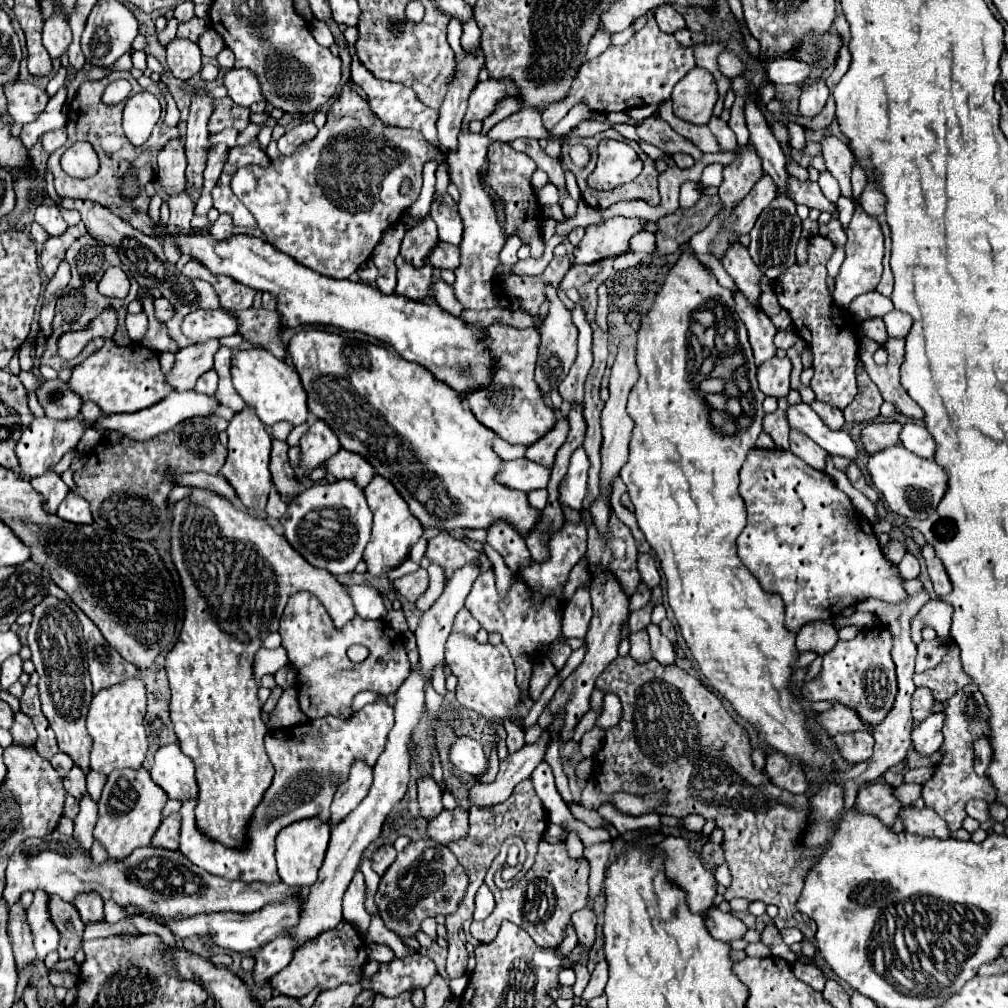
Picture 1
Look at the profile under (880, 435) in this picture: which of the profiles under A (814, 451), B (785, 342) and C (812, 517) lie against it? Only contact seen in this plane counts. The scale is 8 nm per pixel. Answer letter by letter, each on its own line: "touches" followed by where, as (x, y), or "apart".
A: apart
B: apart
C: apart

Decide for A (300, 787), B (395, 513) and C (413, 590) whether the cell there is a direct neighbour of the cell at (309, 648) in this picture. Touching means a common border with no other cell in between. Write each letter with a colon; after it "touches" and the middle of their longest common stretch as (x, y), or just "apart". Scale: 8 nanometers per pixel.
A: touches (331, 715)
B: apart
C: apart

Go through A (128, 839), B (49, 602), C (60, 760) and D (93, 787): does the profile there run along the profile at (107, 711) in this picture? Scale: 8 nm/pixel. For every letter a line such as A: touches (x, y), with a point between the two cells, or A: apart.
A: touches (124, 768)
B: touches (88, 732)
C: apart
D: touches (99, 772)

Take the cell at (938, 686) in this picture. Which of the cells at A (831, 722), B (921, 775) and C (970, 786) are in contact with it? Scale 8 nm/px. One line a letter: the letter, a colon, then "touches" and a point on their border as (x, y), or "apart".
A: apart
B: apart
C: touches (956, 691)

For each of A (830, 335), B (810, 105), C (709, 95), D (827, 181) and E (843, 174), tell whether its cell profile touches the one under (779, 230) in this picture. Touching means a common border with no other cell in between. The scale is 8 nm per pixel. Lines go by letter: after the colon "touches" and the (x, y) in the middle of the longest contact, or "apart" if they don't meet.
A: touches (784, 271)
B: apart
C: apart
D: apart
E: apart

